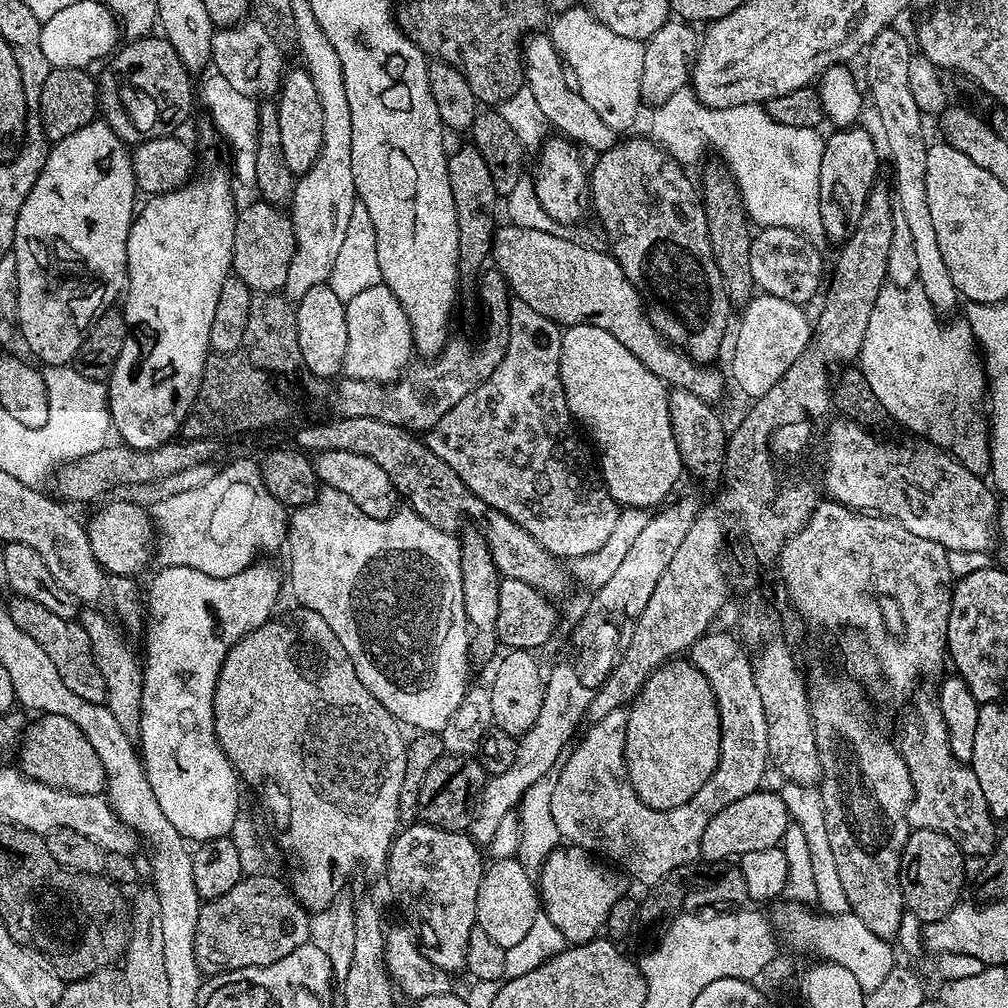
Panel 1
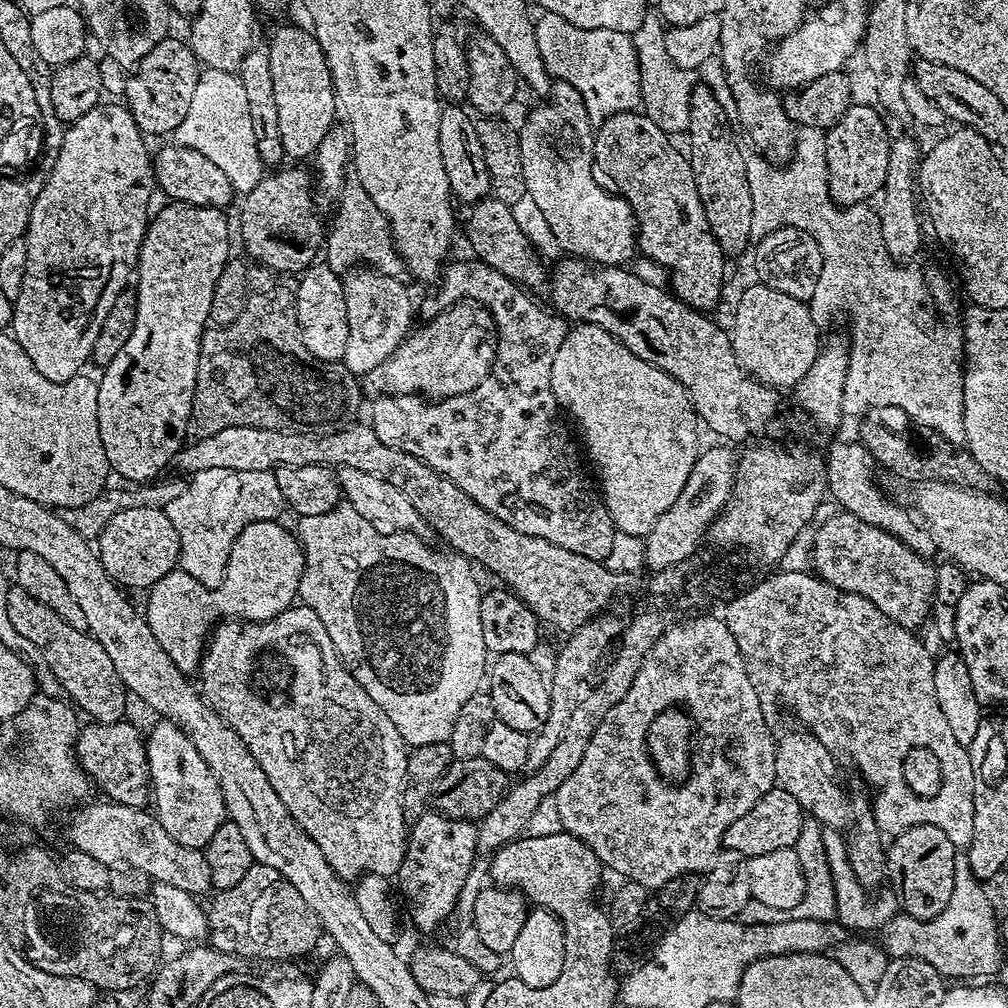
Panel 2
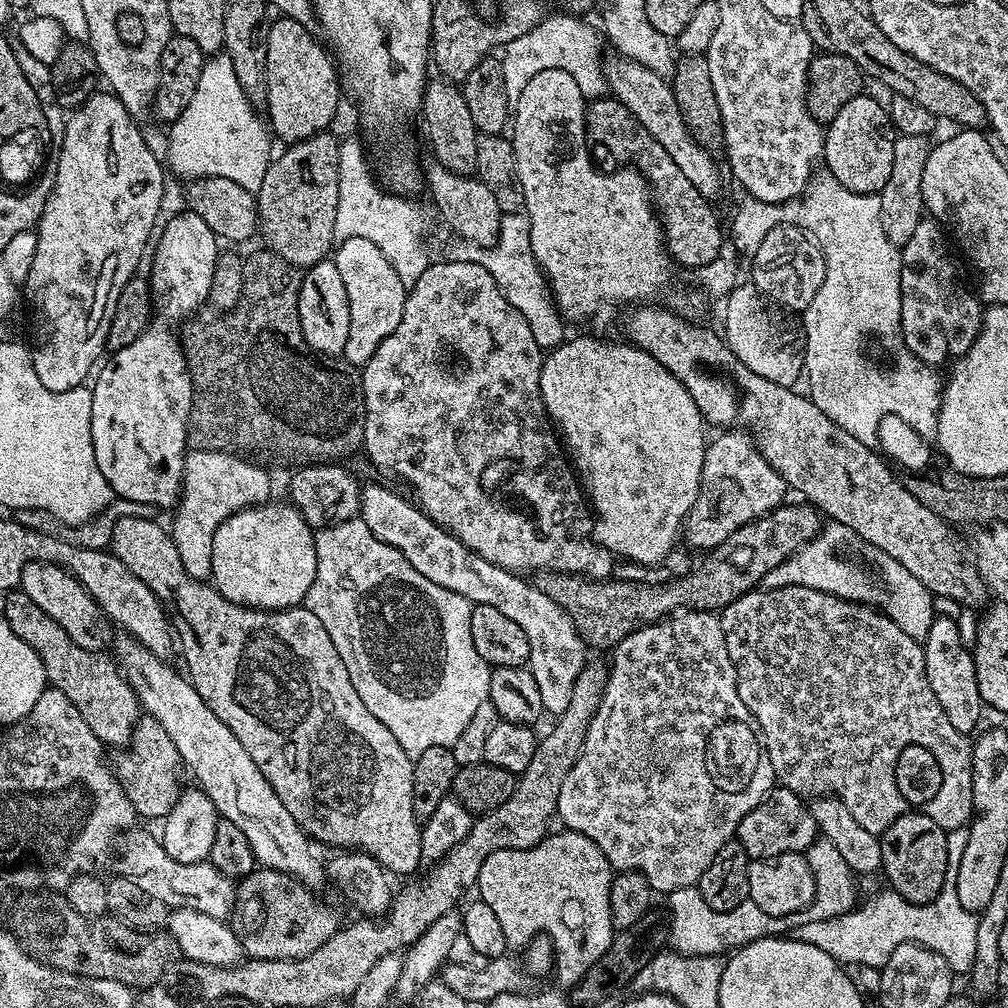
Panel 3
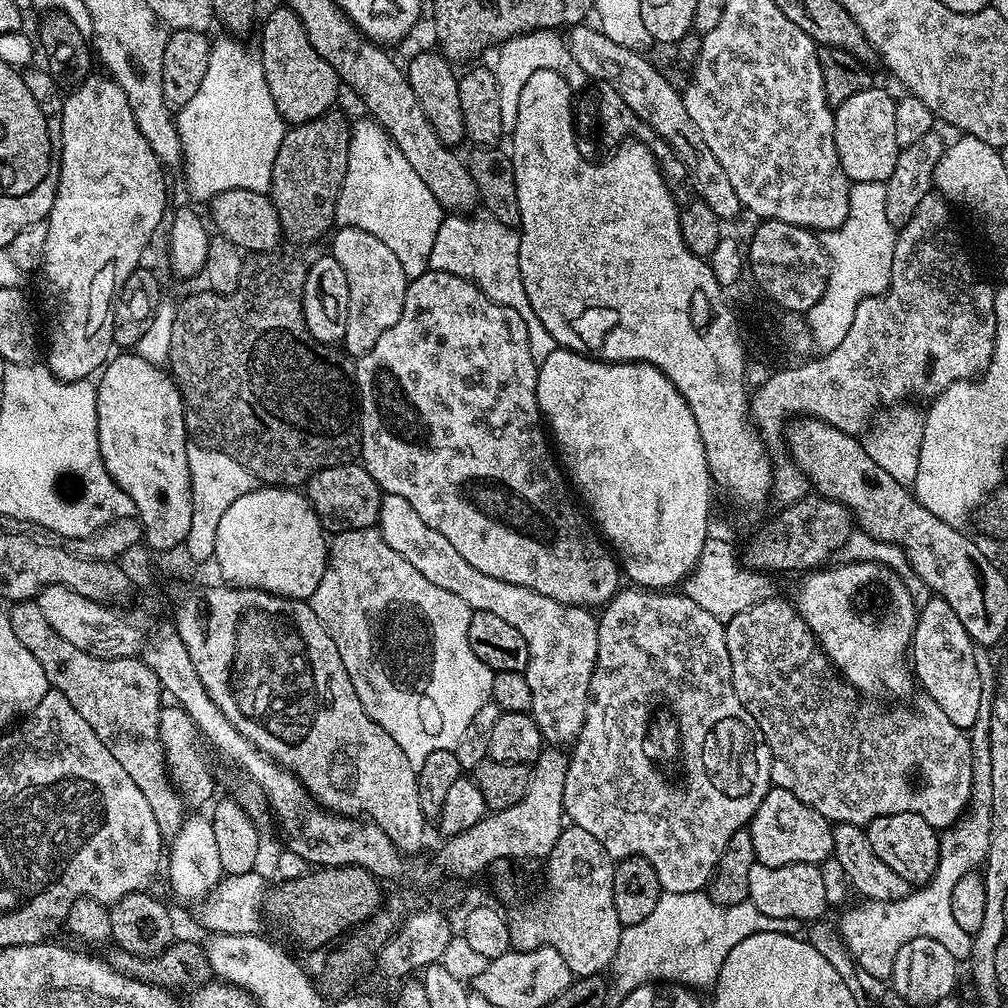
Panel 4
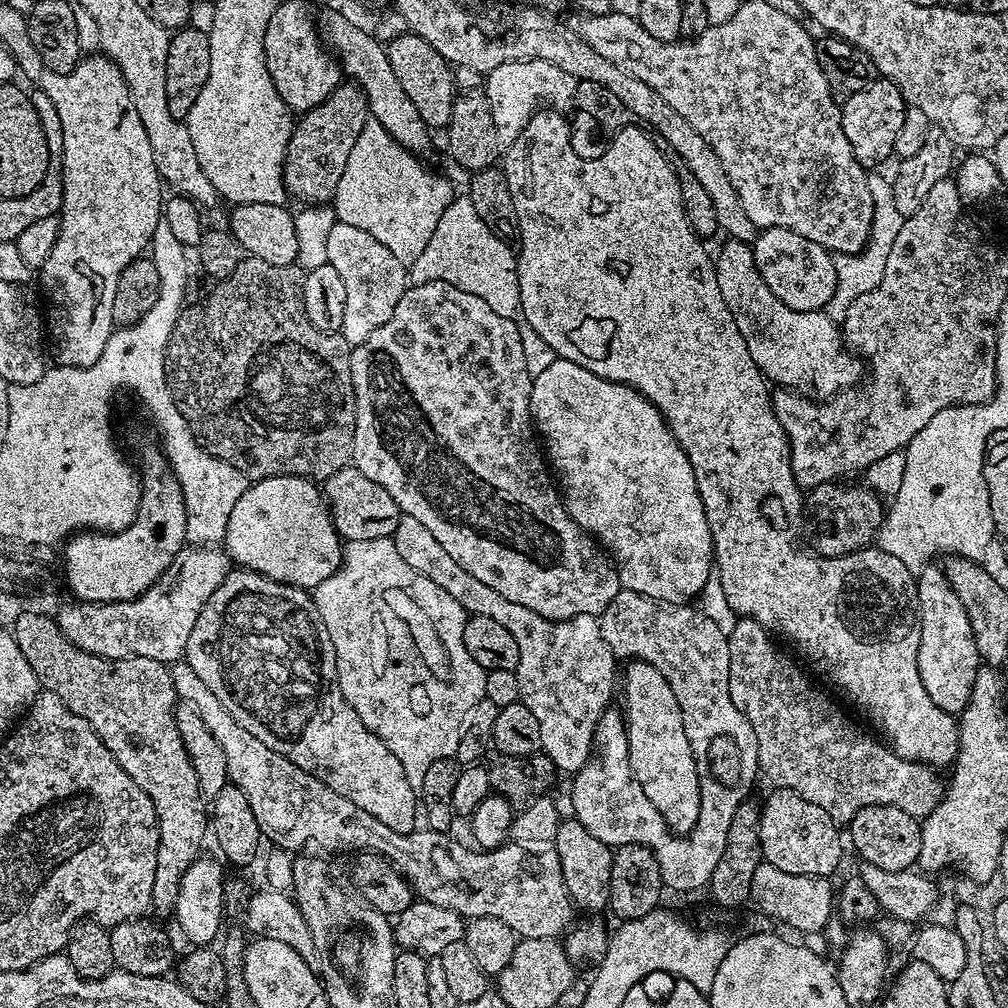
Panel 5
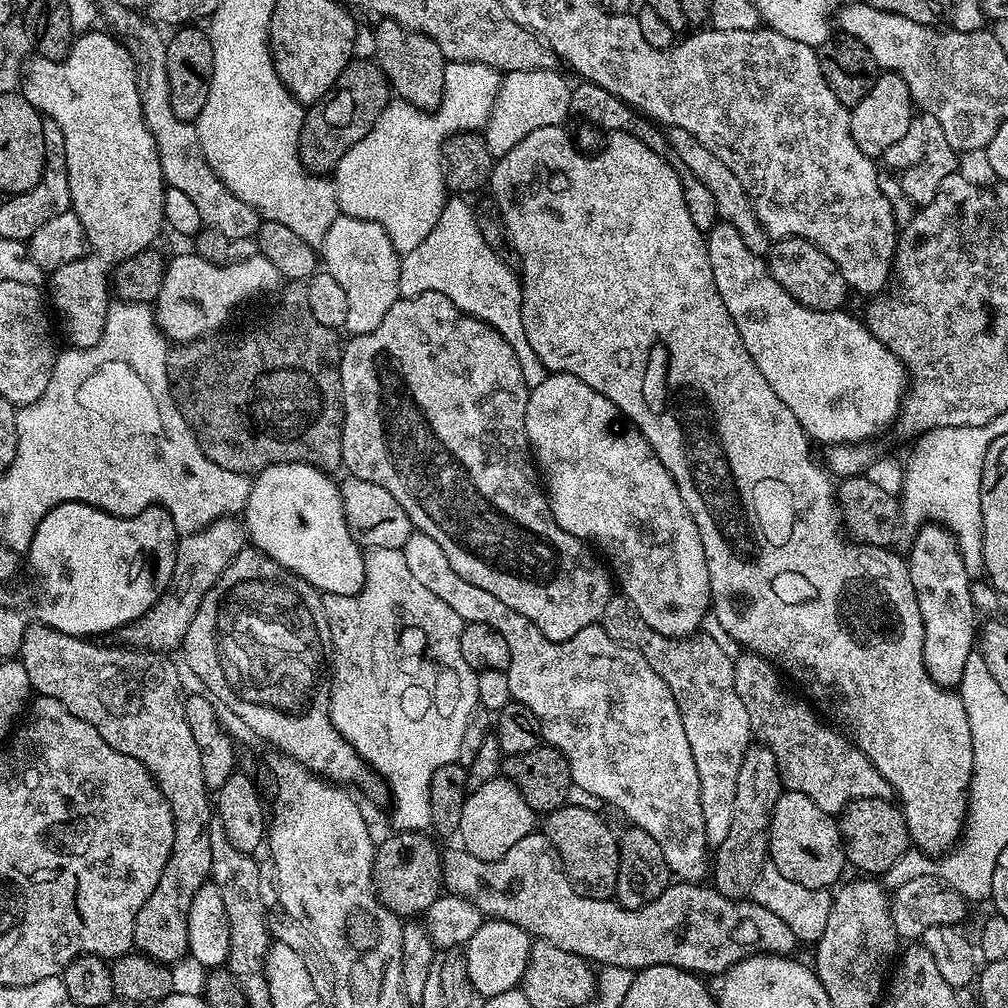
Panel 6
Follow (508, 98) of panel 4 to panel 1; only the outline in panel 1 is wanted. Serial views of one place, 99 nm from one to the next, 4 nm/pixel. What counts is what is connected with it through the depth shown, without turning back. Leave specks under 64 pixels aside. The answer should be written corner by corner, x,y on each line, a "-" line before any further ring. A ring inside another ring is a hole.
583,6
566,10
556,17
550,25
550,35
554,46
560,51
561,61
570,72
572,67
575,87
594,109
594,114
598,114
598,118
602,118
602,122
606,122
606,126
615,129
618,134
632,130
627,128
635,126
636,115
642,109
640,87
645,41
614,34
614,30
606,27

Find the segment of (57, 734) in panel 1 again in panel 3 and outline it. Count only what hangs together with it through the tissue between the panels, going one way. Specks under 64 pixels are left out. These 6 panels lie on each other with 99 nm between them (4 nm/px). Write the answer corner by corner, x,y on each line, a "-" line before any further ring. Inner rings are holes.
147,714
141,715
132,729
132,738
128,741
126,750
117,752
120,753
116,756
116,764
114,760
114,771
122,790
130,798
137,817
144,819
145,816
148,820
159,821
167,816
182,788
182,763
178,746
174,746
174,741
170,734
166,734
162,722

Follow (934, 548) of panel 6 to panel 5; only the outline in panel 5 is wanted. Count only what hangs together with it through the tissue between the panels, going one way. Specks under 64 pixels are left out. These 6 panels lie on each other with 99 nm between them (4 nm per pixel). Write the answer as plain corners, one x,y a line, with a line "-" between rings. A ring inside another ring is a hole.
930,562
916,576
916,611
920,613
918,674
922,678
922,686
926,686
926,694
930,694
938,710
959,714
970,702
970,690
974,690
974,678
980,673
982,661
978,654
978,646
974,642
974,630
970,630
966,606
962,606
958,594
954,594
954,586
950,586
943,567
936,565
935,568
935,563

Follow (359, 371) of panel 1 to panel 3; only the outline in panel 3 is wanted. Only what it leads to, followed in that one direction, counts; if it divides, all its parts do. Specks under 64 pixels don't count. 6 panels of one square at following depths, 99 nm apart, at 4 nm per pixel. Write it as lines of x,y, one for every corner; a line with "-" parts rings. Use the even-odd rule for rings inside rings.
370,238
340,240
334,248
334,259
350,302
350,334
346,337
343,359
349,364
363,366
374,350
382,346
382,338
394,334
398,322
402,322
406,290
402,286
402,278
398,278
398,270
390,266
386,254
382,254

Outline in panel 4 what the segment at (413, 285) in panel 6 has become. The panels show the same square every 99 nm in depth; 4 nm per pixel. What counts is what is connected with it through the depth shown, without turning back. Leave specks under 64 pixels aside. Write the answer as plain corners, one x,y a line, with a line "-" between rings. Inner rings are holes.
445,215
442,226
438,226
438,234
434,237
434,247
430,250
429,269
434,272
454,274
458,278
466,278
474,282
494,302
502,306
510,306
510,310
518,310
522,314
522,322
528,327
530,338
530,358
539,366
557,348
556,339
538,322
534,310
530,310
530,298
526,298
526,286
522,286
522,274
518,266
518,250
520,234
517,229
507,228
502,222
491,218
475,220
475,215

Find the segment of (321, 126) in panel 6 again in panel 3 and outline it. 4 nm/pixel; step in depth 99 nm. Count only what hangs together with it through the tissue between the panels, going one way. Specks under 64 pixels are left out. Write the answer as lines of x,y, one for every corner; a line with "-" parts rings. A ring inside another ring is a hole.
325,130
297,144
287,145
283,149
285,152
281,156
279,153
269,164
266,178
262,178
262,186
254,193
258,232
261,237
264,235
263,243
274,255
299,270
307,270
325,259
333,251
338,236
336,219
340,197
340,140
332,137
332,134

